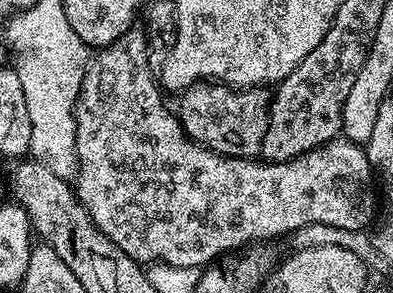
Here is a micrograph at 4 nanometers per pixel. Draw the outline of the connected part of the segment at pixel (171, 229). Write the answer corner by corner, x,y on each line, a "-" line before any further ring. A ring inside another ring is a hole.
135,26
120,40
102,49
88,63
87,73
81,82
81,90
75,103
75,162
77,165
73,177
75,197
85,206
85,210
91,215
93,222
101,230
101,234
105,234
109,238
109,242
113,242
121,250
125,250
125,254
129,254
129,258
139,261
144,266
158,262
178,268
202,269
236,250
246,249
256,242
267,242
263,240
273,236
284,235
283,237
286,237
288,234
296,232
301,226
308,226
309,223
313,222
321,222
326,226
355,231
364,231
372,227
371,219
374,218
375,212
377,216
377,204
375,208
377,173
371,167
364,145
354,144
346,138
336,138
329,141
328,144
324,144
322,148
314,148
312,152
306,152
304,156
298,156
295,160
277,160
274,162
264,162
259,158
222,156
220,152
209,150
205,145
198,144
197,141
187,137
185,130
179,124
178,115
172,109
170,112
163,105
162,95
164,96
164,93
157,83
156,73
147,57
147,32
142,27

